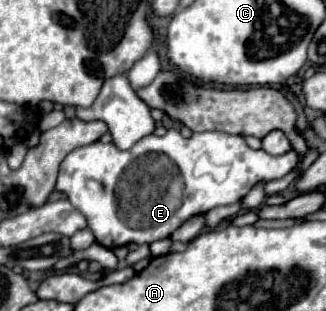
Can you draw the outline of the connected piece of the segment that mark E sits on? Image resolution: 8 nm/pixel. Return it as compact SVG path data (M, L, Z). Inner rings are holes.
M171 129L163 137L143 137L129 151L119 151L113 143L101 141L73 149L59 167L55 191L65 193L87 217L97 243L113 249L169 237L191 215L203 215L213 207L231 205L245 197L257 181L279 179L295 165L295 151L273 157L263 149L255 151L247 147L243 137L223 131L193 133L185 139L177 129ZM131 161L133 179L125 177L125 181L119 181ZM185 203L189 203L189 209L183 209Z

